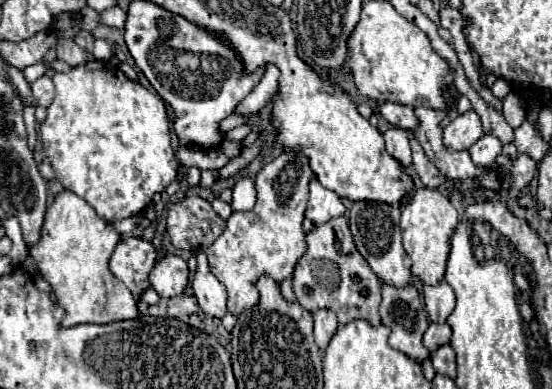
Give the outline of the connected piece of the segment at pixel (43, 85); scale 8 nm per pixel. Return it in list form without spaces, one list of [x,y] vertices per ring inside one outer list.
[[[43,75],[30,86],[33,97],[35,97],[35,101],[37,101],[37,105],[45,105],[45,107],[49,107],[51,101],[53,101],[55,97],[55,87],[52,79]]]

